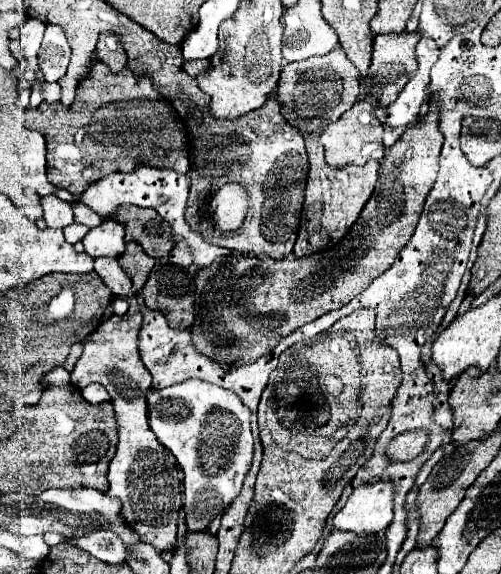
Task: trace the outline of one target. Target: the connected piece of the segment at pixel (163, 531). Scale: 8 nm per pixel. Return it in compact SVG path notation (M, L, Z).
M130 305L124 315L112 315L102 321L96 331L84 341L82 357L70 373L70 383L84 389L90 383L100 383L110 393L116 423L118 423L118 451L108 469L108 495L120 499L120 515L138 535L140 541L150 543L160 555L178 549L176 523L182 509L180 471L176 457L156 439L148 425L146 393L150 391L150 373L138 355L138 331L142 313L138 305Z

